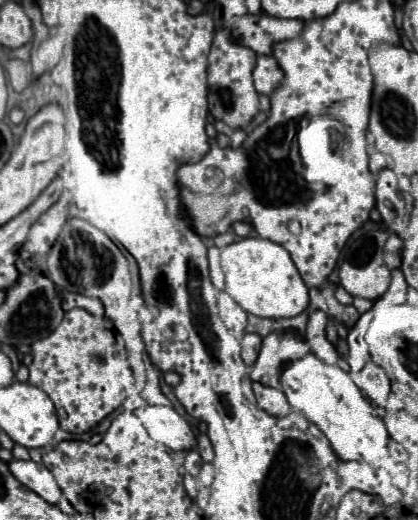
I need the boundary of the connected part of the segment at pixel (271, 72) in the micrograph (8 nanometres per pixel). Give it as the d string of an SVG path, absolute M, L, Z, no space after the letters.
M259 56L253 70L253 82L259 94L269 96L283 82L283 70L273 56Z

